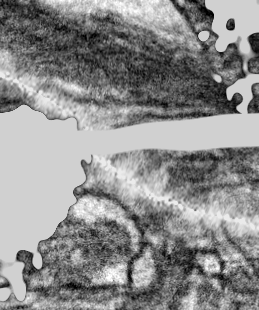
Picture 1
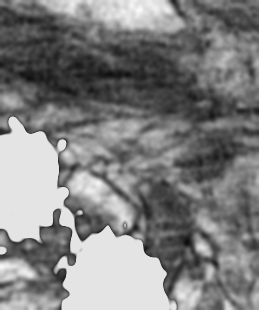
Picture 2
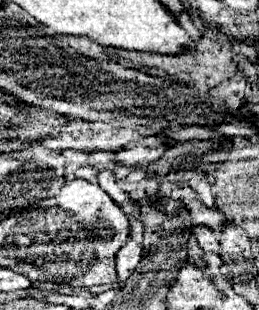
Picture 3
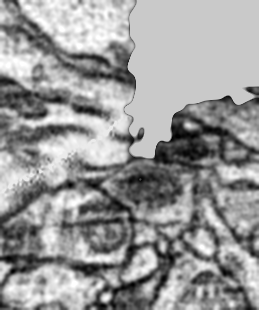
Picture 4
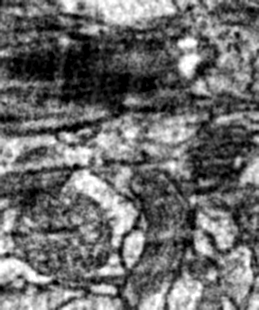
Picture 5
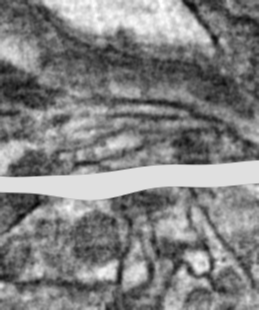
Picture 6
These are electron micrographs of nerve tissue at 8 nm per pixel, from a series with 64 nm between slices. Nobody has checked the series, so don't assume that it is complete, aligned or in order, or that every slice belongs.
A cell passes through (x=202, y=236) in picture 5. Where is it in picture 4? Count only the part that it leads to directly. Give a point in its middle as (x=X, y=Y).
(x=202, y=240)

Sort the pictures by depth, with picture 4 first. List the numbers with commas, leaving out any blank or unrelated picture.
4, 6, 1, 3, 2, 5

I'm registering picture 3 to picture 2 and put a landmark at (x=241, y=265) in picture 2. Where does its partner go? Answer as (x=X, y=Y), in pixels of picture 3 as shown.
(x=246, y=257)

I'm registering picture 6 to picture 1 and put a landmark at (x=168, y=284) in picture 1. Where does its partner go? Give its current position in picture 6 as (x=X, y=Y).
(x=157, y=278)

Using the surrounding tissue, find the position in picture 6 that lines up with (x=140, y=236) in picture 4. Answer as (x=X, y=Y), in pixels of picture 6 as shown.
(x=133, y=252)

